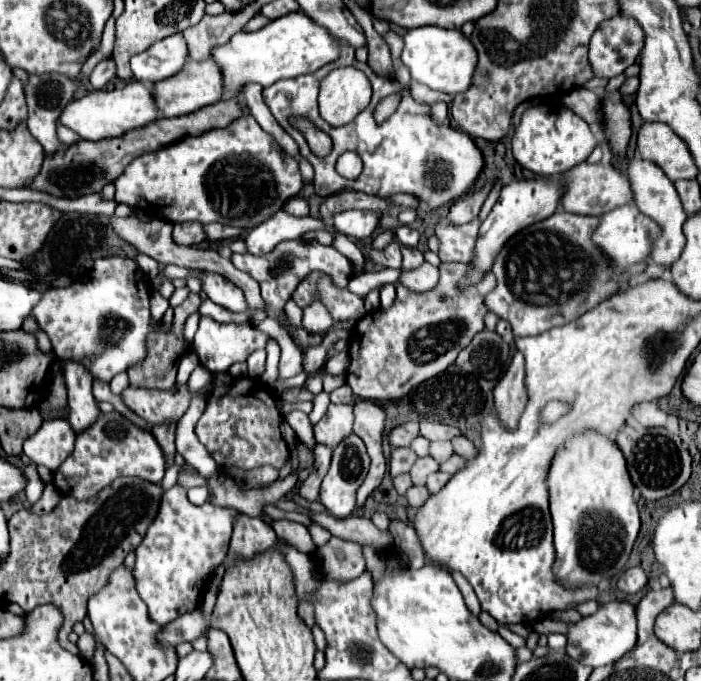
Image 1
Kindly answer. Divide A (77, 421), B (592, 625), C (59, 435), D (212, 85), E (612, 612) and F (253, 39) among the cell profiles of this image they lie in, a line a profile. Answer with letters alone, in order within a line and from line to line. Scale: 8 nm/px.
A
B E
C
D
F

